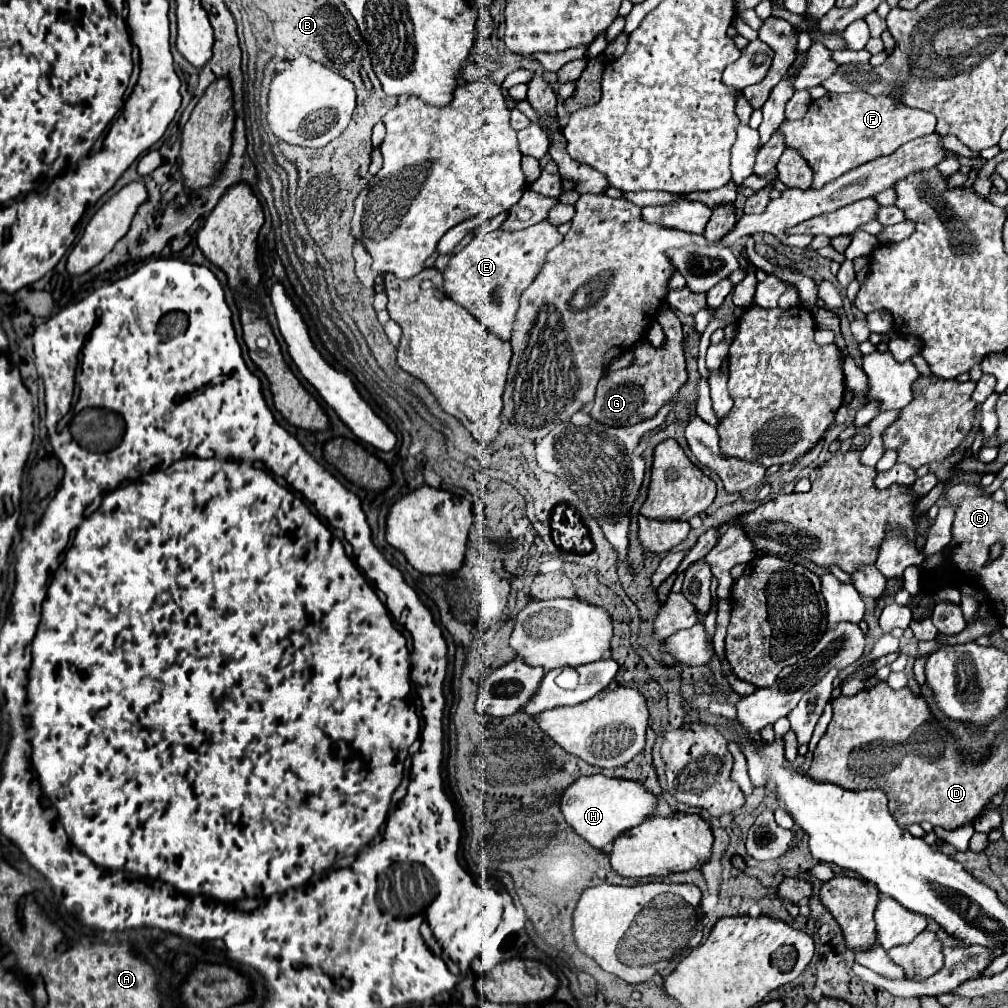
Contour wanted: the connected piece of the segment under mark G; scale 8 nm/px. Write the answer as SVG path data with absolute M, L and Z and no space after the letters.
M664 303L658 311L656 321L664 327L664 345L654 347L650 341L642 339L632 345L632 355L634 361L630 367L618 369L614 373L602 375L598 389L596 389L596 399L588 413L610 427L624 427L624 425L634 425L644 419L654 417L664 405L672 403L678 389L688 381L686 373L686 345L684 345L684 333L682 333L682 323L674 315L674 311Z

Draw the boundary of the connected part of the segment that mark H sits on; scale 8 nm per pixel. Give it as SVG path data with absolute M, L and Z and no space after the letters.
M592 775L592 777L580 777L564 791L562 813L580 837L584 837L596 849L610 853L612 843L618 835L630 831L632 827L640 825L642 819L650 819L654 815L656 803L658 797L650 789L646 789L642 781Z

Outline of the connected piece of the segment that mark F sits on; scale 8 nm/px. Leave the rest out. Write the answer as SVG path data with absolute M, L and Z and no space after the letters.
M864 91L832 95L810 103L808 113L798 121L784 121L780 131L786 137L786 145L796 147L814 171L812 189L824 187L824 183L840 177L842 173L868 163L876 157L890 155L900 145L932 135L936 117L928 111L912 109L904 103L896 103L892 97L872 97Z

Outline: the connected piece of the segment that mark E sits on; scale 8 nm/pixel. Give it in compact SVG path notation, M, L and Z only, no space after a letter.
M548 219L520 231L496 229L492 233L480 233L470 245L456 253L444 269L446 293L450 299L476 315L490 333L510 339L512 321L518 311L518 297L534 281L546 253L560 241L562 235Z

